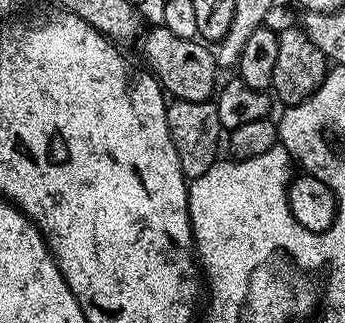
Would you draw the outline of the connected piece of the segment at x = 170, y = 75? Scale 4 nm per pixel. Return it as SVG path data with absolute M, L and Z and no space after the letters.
M161 25L150 30L142 41L142 55L147 70L161 84L163 92L174 99L184 101L207 101L215 94L214 71L216 55L205 42L176 37L171 30Z

